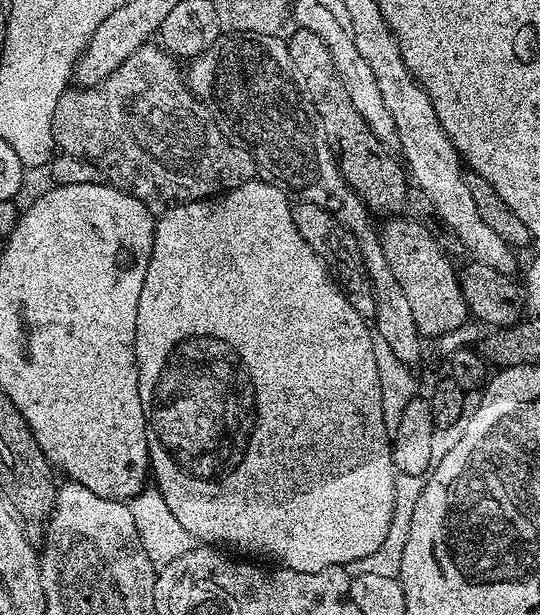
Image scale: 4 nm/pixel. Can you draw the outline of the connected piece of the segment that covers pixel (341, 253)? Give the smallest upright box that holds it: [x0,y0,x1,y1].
[291,203,375,321]

